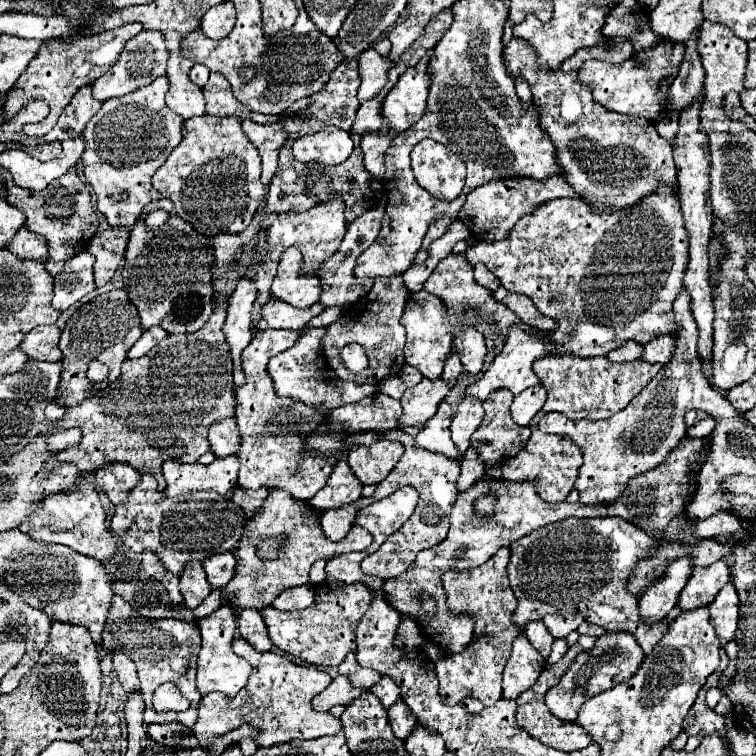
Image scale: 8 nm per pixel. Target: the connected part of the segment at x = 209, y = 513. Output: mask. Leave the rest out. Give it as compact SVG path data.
M142 475L138 487L130 491L126 503L116 505L110 529L132 551L156 551L164 567L168 567L174 575L180 575L184 571L184 563L202 563L210 555L234 551L242 537L244 523L246 515L230 495L188 493L176 499L164 499L164 495L156 489L156 479Z

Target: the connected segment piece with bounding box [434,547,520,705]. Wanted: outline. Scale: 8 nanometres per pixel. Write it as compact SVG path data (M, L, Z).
M500 549L484 565L468 571L446 571L442 583L446 589L446 603L452 615L468 615L474 619L472 649L468 653L448 655L436 661L436 677L440 681L440 697L448 705L458 705L464 697L476 697L484 705L494 705L502 699L502 673L510 655L512 639L520 633L512 627L512 613L518 605L506 577L510 549Z

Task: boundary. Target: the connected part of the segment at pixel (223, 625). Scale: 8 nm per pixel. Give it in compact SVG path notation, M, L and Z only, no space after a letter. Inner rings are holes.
M220 607L212 615L200 619L198 623L202 638L202 646L198 655L198 675L196 683L202 695L208 695L212 691L222 691L228 697L234 697L248 681L252 673L252 665L238 657L232 651L232 641L234 641L234 631L236 631L236 615L232 613L230 607Z

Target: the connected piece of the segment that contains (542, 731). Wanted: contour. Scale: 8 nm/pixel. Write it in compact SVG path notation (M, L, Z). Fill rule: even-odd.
M542 701L518 705L516 721L528 735L532 735L540 743L554 747L558 751L568 753L568 751L584 749L592 743L592 739L580 725L560 721L558 717L554 717L548 711L546 703L542 703Z

